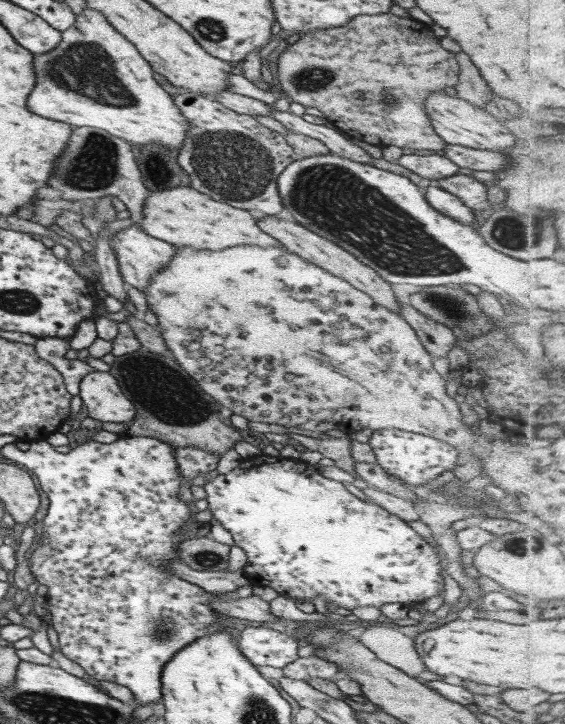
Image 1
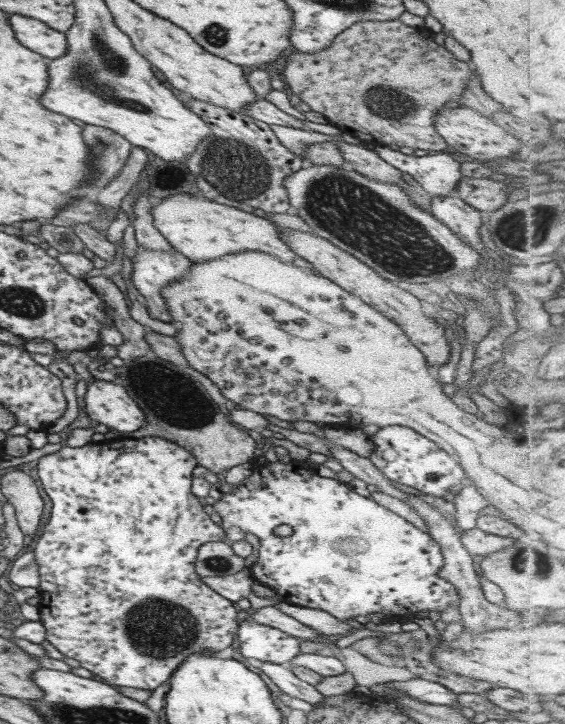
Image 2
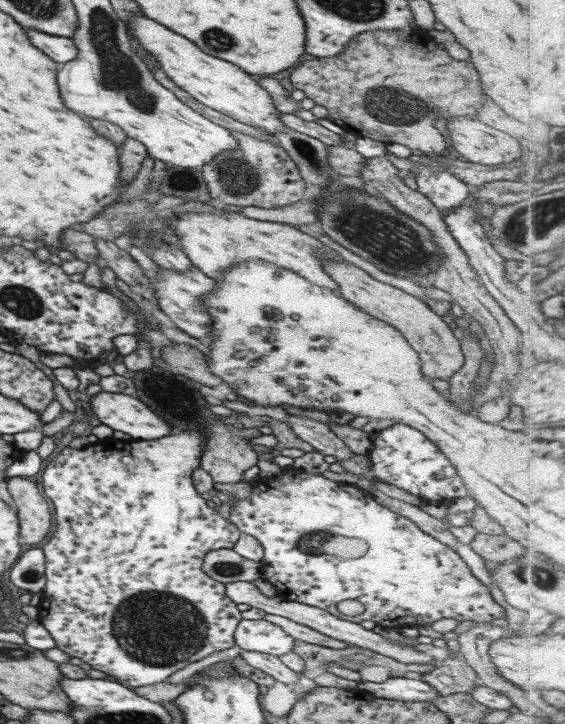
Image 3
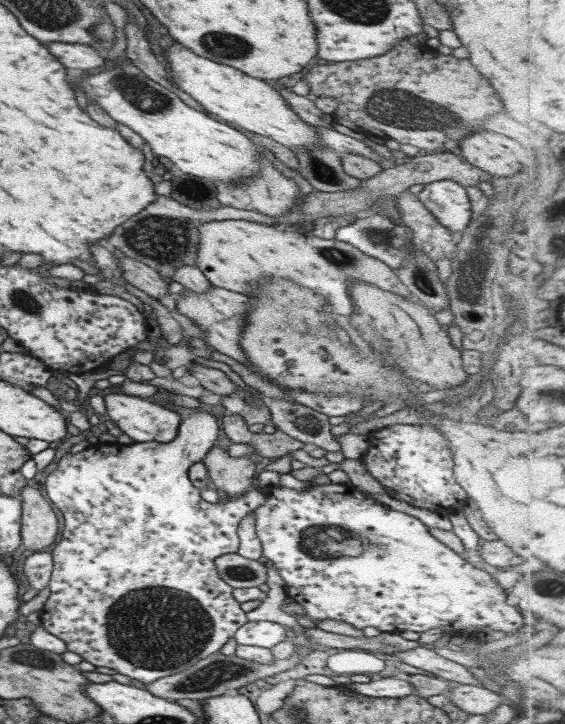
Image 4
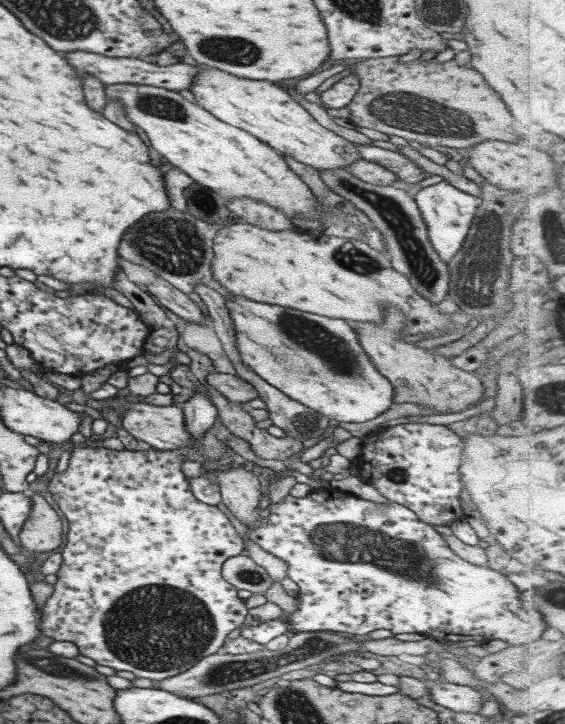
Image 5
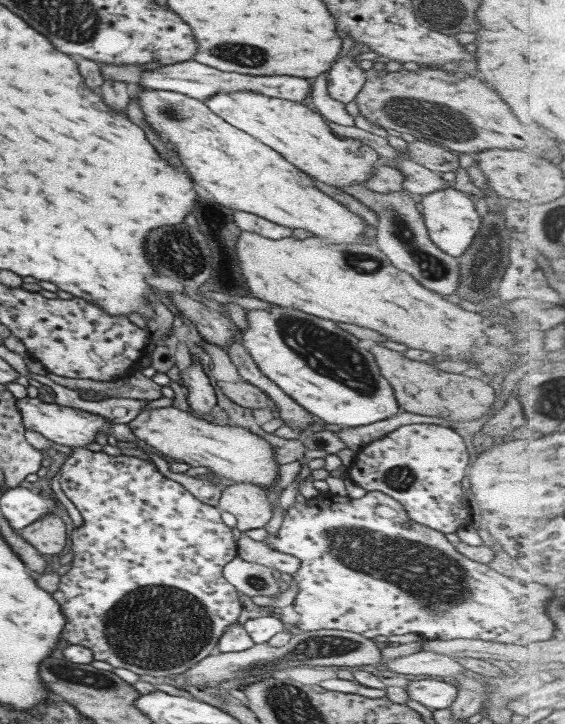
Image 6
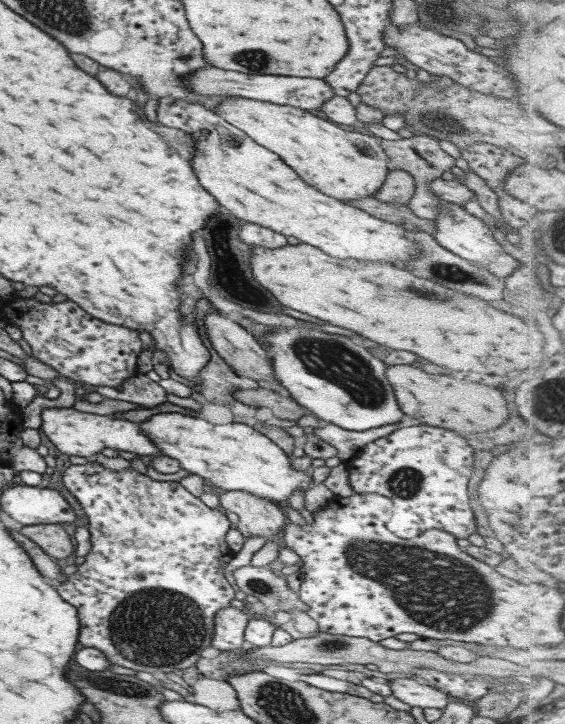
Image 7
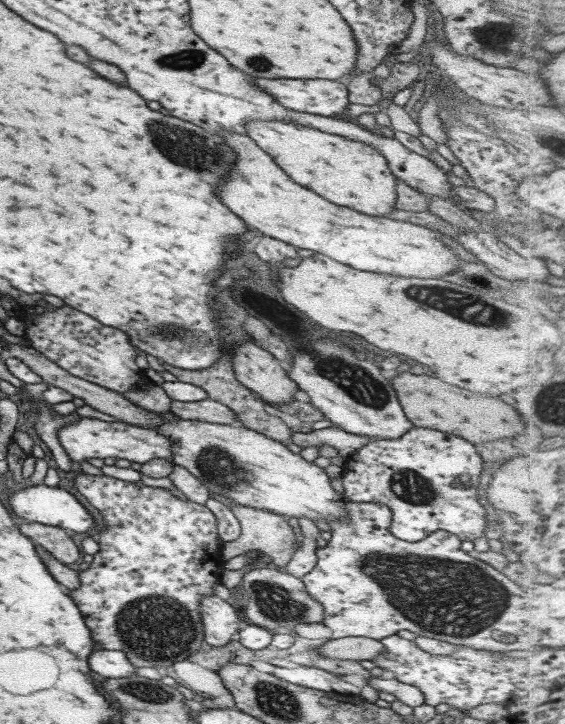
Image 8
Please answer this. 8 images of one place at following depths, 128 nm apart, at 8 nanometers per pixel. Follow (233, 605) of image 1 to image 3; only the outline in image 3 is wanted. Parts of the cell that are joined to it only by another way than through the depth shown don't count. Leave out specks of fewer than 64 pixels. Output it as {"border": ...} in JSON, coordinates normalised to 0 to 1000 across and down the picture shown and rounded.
{"border":[[[467,847],[464,855],[499,867],[501,873],[520,884],[531,884],[543,890],[559,890],[561,892],[575,892],[575,895],[588,896],[623,895],[623,891],[616,890],[616,887],[604,887],[602,884],[582,881],[545,865],[519,859],[517,856],[494,849]]]}

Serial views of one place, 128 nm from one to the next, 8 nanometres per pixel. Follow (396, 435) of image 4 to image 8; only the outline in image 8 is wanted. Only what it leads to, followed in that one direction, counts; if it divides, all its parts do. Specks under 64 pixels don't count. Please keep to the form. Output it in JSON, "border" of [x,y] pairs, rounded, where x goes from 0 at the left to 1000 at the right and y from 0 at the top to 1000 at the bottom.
{"border":[[[731,590],[720,597],[715,597],[713,601],[706,602],[706,606],[703,608],[657,608],[651,613],[646,613],[646,616],[635,619],[625,628],[614,631],[605,645],[604,657],[609,678],[604,684],[611,691],[627,695],[674,695],[685,699],[685,702],[688,702],[690,721],[687,731],[699,743],[720,749],[738,749],[765,735],[788,733],[804,738],[814,747],[830,746],[830,749],[834,749],[835,746],[855,740],[855,733],[860,731],[860,706],[858,702],[848,698],[844,686],[841,685],[841,682],[844,682],[848,655],[851,655],[851,633],[848,633],[848,627],[841,624],[841,619],[837,619],[830,610],[823,610],[823,608],[816,608],[814,604],[791,599],[789,597],[777,597],[761,591]]]}

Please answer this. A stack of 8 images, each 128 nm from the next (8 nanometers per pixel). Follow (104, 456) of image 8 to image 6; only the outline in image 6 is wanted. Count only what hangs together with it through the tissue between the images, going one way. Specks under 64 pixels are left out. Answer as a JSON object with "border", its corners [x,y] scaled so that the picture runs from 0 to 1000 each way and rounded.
{"border":[[[69,548],[64,550],[37,550],[28,552],[30,568],[37,573],[37,587],[42,593],[67,597],[80,606],[115,617],[126,619],[150,619],[158,612],[166,610],[168,598],[173,594],[200,599],[204,608],[214,610],[237,610],[242,605],[232,597],[227,586],[196,586],[193,580],[175,573],[165,573],[158,569],[149,569],[140,565],[106,561],[101,558],[81,558],[74,555]]]}

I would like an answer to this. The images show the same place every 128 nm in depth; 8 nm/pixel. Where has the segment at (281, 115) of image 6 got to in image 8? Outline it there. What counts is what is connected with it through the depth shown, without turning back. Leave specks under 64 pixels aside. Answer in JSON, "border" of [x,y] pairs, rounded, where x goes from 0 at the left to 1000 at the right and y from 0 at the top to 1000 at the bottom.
{"border":[[[497,164],[442,166],[432,178],[512,247],[568,273],[665,300],[681,300],[697,287],[701,246],[678,215],[651,199]]]}

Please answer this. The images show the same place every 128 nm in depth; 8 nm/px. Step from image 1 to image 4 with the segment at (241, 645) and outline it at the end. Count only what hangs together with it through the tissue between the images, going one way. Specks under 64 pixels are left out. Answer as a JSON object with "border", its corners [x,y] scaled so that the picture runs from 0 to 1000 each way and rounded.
{"border":[[[437,858],[414,873],[411,878],[418,890],[434,890],[465,895],[480,895],[490,887],[506,884],[513,880],[512,870],[503,870],[503,865],[488,859]]]}

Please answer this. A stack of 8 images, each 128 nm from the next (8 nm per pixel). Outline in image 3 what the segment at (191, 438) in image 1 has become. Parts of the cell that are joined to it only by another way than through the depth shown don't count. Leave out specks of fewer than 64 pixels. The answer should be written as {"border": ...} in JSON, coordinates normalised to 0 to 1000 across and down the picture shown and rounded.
{"border":[[[267,503],[251,512],[227,514],[225,519],[239,535],[239,550],[264,561],[278,576],[285,576],[304,597],[343,591],[354,591],[361,597],[366,605],[359,613],[350,646],[368,652],[377,666],[421,666],[428,662],[430,651],[451,644],[455,633],[441,615],[441,602],[427,591],[416,593],[388,575],[381,575],[366,564],[366,555],[350,544],[350,539],[342,536],[342,530],[326,518],[312,517],[299,506],[280,507]]]}

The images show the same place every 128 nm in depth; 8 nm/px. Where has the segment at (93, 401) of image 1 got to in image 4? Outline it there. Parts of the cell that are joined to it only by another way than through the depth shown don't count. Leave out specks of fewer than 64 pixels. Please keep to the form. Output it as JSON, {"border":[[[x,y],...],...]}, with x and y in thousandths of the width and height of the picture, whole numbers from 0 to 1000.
{"border":[[[195,540],[182,543],[182,554],[186,555],[184,579],[195,580],[221,602],[228,602],[237,612],[264,612],[271,609],[278,613],[296,613],[313,599],[319,576],[308,566],[257,551]]]}

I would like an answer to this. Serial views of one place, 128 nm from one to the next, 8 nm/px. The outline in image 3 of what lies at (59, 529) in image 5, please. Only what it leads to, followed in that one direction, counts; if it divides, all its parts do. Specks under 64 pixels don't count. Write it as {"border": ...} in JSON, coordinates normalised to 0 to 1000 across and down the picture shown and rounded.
{"border":[[[19,659],[12,663],[12,680],[27,696],[34,721],[34,742],[44,751],[73,749],[90,727],[90,713],[80,688],[50,659]]]}

